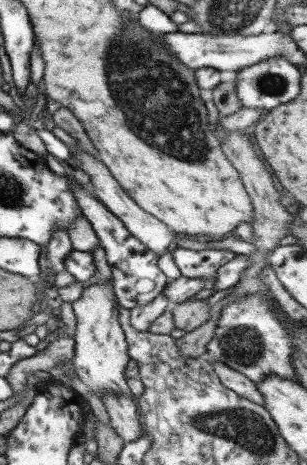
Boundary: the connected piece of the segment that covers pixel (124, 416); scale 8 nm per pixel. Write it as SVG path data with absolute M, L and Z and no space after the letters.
M104 394L103 403L110 419L109 425L125 443L136 441L143 435L138 409L136 409L136 400L133 396Z

